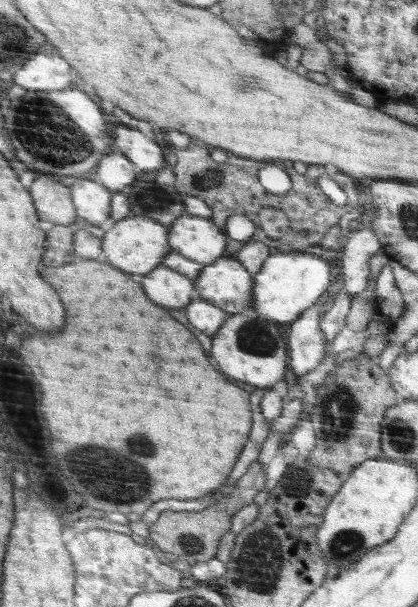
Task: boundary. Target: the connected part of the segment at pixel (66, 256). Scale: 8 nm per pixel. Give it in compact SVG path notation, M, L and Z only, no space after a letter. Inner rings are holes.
M54 225L47 232L47 250L43 256L46 267L63 266L69 262L83 260L74 249L74 235L77 233L77 225Z

